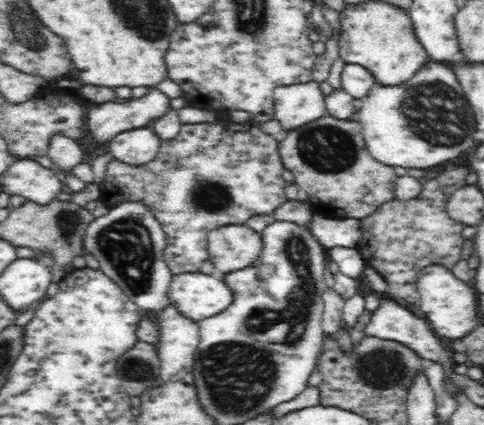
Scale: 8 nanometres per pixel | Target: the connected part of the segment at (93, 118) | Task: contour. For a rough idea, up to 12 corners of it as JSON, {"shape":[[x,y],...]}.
{"shape":[[157,89],[137,99],[92,104],[90,137],[117,134],[150,125],[169,110]]}

